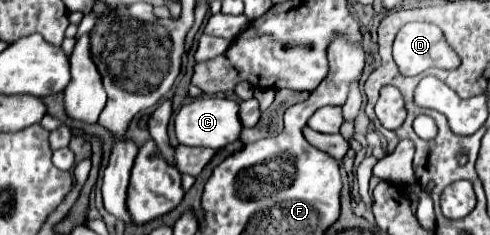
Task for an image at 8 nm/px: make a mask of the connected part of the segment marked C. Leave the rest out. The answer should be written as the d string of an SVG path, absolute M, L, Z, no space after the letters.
M200 97L190 103L186 103L176 119L174 119L174 133L176 139L182 145L190 147L210 147L210 149L222 149L228 143L236 141L240 137L242 125L238 119L238 103L232 99L222 99L222 97Z

